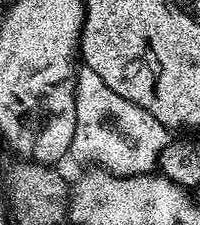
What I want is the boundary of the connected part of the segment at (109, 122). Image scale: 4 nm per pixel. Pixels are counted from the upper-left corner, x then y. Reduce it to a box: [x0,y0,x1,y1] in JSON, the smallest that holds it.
[71,65,171,174]

